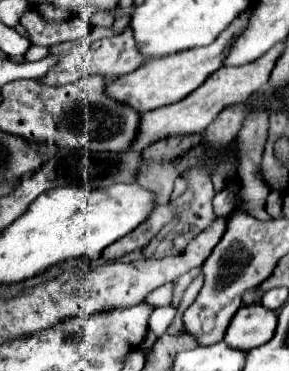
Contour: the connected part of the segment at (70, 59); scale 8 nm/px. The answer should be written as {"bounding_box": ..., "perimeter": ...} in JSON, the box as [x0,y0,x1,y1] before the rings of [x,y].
{"bounding_box":[41,26,145,86],"perimeter":[[[127,26],[123,34],[103,38],[103,40],[97,40],[97,42],[87,40],[79,46],[73,46],[67,54],[61,56],[61,62],[41,80],[45,84],[61,86],[61,84],[71,84],[71,82],[79,80],[81,76],[89,76],[89,74],[107,74],[107,76],[117,78],[117,76],[123,76],[123,74],[129,74],[129,72],[137,70],[143,62],[145,62],[145,56],[139,52],[137,42],[133,40],[133,30]]]}

